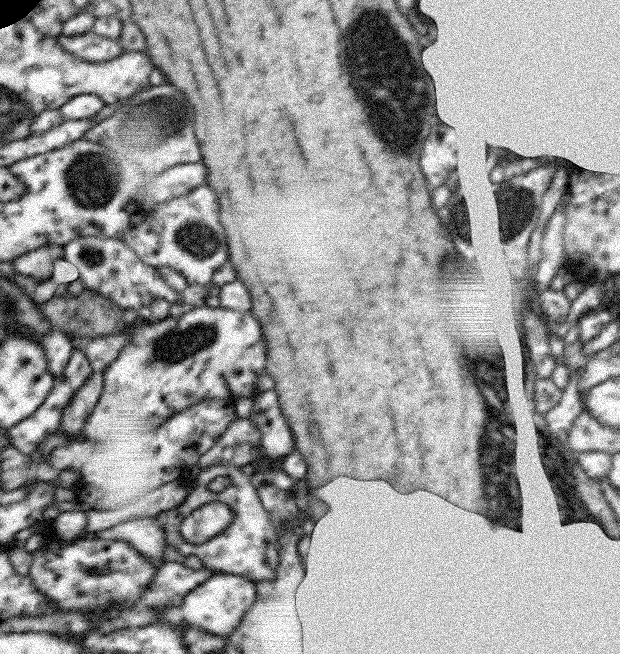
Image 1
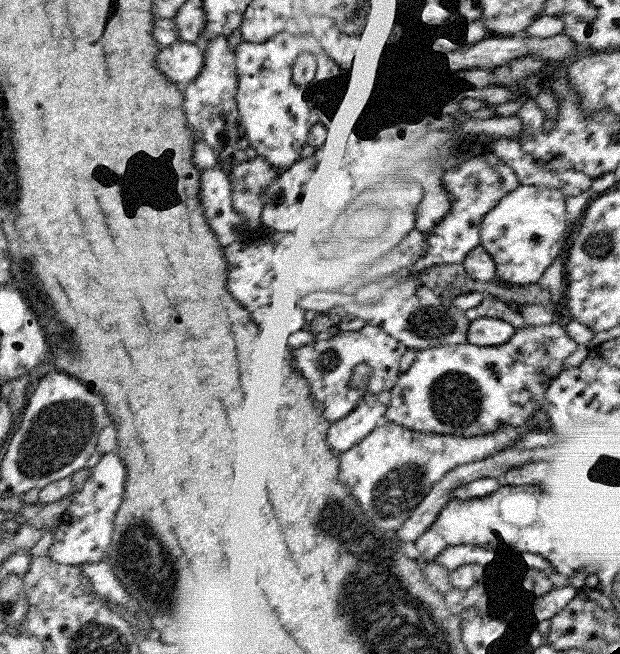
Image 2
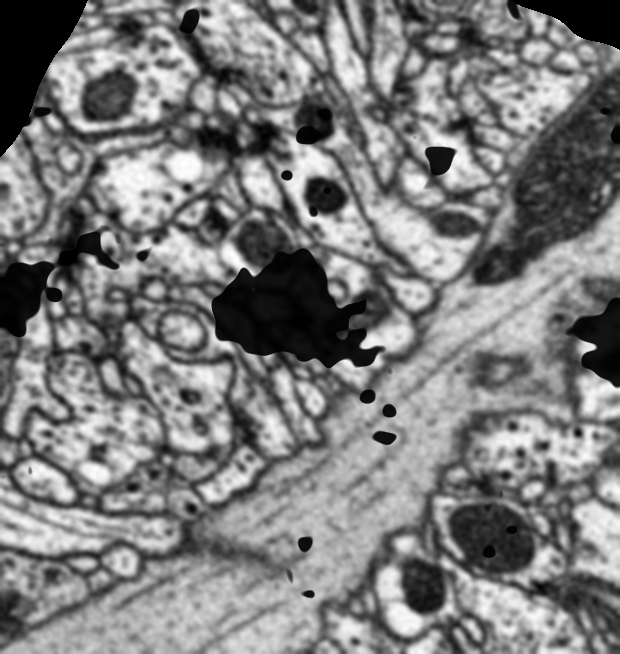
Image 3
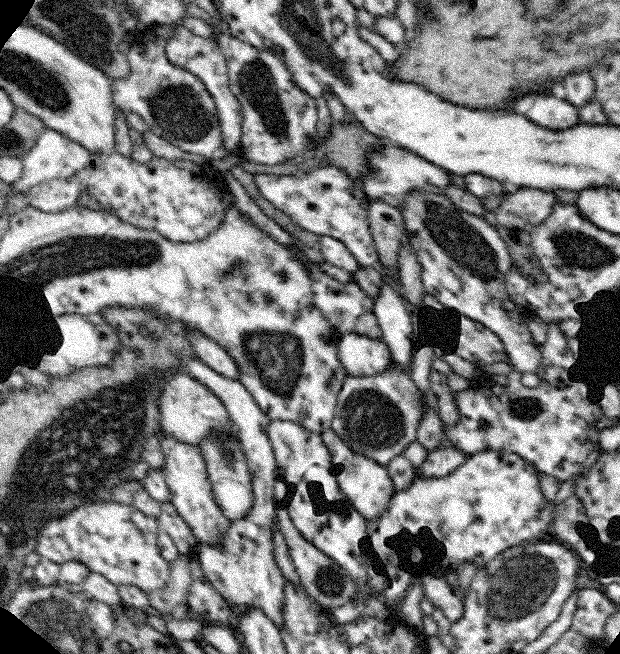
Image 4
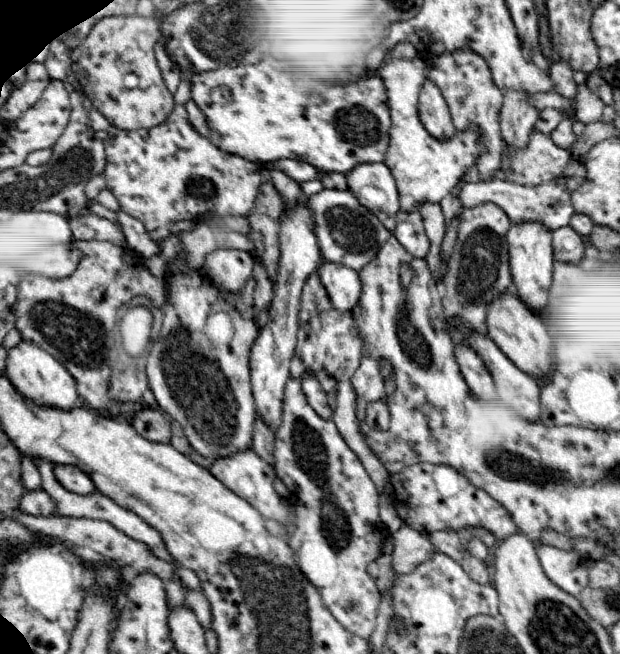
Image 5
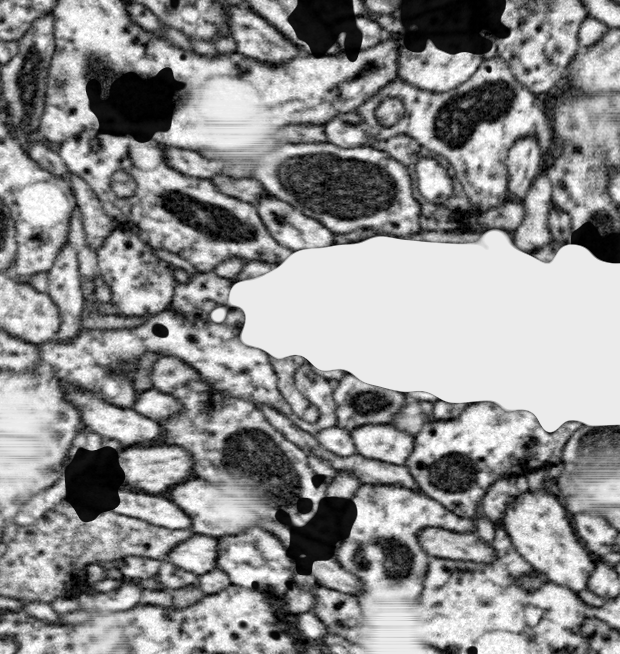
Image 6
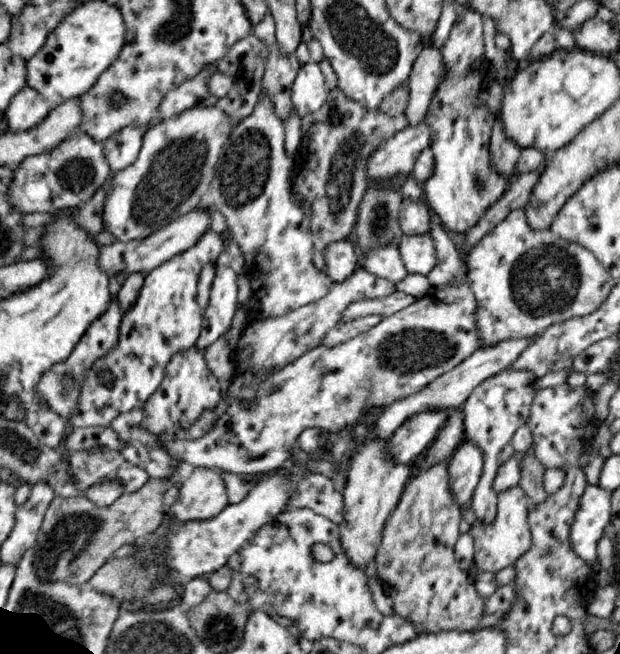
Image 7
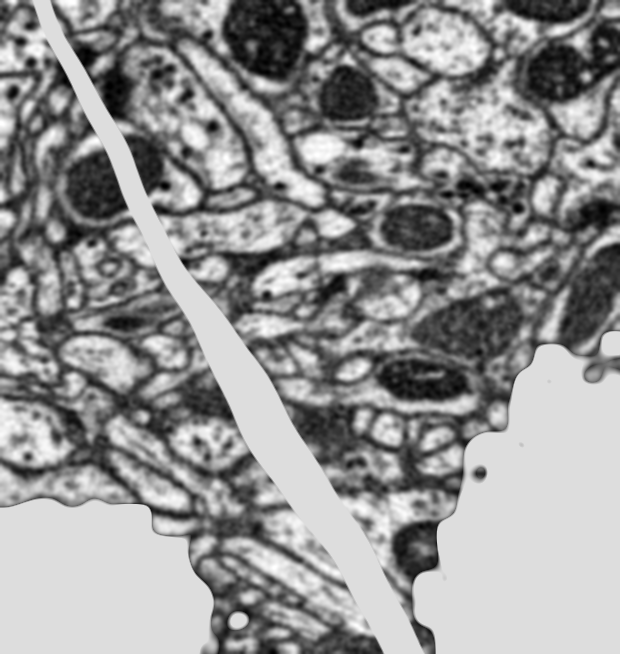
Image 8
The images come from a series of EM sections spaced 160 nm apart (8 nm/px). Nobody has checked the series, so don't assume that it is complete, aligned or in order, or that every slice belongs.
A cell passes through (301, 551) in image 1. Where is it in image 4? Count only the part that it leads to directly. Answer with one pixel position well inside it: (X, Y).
(553, 114)

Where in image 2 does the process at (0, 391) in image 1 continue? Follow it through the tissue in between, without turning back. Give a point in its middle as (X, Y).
(524, 236)

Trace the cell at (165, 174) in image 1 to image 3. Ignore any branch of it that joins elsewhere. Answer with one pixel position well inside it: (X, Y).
(411, 291)

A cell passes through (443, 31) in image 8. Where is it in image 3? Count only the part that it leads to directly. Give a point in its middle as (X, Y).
(38, 477)

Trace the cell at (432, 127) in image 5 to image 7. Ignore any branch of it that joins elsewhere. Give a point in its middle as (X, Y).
(608, 139)

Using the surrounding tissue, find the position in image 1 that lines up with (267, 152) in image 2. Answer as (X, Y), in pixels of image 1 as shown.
(237, 468)

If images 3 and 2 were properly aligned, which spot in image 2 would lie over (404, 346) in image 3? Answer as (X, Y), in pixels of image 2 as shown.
(287, 418)

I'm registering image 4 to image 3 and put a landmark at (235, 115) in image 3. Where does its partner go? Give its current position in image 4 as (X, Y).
(405, 583)

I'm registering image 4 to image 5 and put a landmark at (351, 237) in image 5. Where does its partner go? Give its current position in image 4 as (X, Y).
(361, 406)

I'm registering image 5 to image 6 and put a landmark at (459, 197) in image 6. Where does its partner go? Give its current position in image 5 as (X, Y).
(138, 290)

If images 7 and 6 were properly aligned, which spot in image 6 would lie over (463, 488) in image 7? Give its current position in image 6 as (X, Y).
(147, 552)

